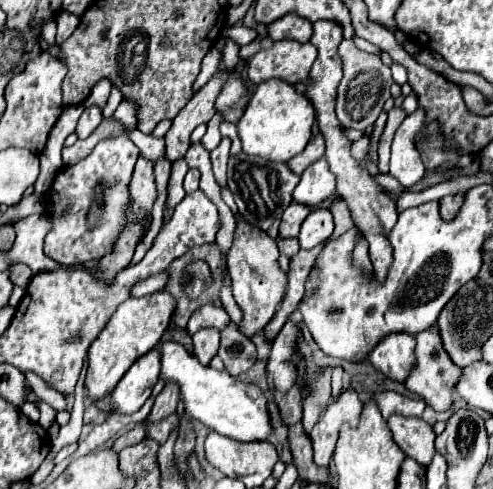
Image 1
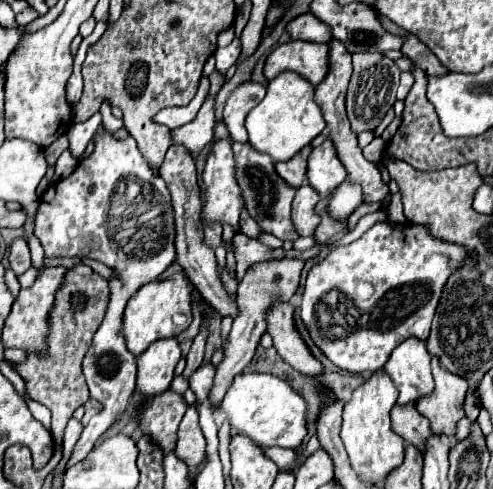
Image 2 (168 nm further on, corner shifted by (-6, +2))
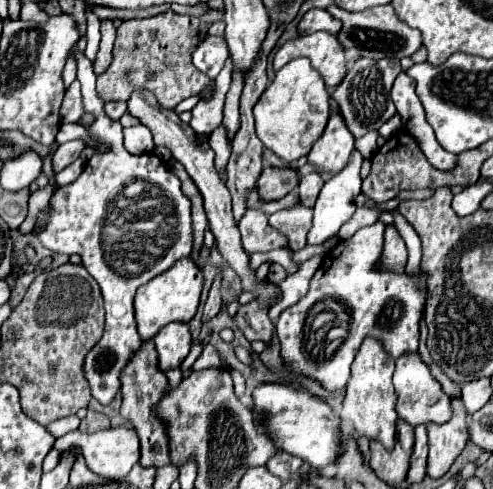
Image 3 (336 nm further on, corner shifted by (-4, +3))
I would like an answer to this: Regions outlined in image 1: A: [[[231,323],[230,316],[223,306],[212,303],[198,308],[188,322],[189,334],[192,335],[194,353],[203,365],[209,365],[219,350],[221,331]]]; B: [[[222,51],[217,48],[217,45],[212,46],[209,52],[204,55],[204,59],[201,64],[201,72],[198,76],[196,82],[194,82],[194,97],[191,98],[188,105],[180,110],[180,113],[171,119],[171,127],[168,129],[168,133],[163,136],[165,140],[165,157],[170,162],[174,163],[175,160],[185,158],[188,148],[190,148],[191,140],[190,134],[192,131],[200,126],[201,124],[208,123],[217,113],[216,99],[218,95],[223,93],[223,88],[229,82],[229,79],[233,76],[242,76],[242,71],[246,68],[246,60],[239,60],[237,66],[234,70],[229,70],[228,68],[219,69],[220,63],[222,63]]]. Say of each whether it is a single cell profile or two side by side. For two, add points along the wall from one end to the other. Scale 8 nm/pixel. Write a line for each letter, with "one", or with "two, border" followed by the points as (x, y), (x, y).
A: two, border (220, 331), (213, 326), (208, 326), (202, 327), (192, 335)
B: two, border (219, 69), (207, 82), (195, 93)

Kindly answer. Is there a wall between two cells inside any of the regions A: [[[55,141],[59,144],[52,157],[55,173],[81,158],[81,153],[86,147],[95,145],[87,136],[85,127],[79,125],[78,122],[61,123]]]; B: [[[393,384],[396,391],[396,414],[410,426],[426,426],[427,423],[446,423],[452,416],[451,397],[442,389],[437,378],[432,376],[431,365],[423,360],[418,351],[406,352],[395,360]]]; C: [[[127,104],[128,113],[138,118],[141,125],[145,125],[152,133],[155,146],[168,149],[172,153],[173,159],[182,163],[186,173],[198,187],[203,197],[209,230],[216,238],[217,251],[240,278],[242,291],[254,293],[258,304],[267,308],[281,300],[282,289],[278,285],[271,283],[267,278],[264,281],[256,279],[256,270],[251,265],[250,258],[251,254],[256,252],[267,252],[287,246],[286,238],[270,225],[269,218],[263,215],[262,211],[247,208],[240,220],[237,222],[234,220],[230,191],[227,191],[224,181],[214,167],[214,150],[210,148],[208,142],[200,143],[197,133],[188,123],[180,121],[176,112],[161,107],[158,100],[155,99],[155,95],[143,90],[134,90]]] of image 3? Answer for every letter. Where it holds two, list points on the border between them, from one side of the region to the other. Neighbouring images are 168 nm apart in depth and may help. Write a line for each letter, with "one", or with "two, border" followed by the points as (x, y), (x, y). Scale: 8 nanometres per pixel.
A: two, border (59, 144), (74, 138), (80, 138), (87, 146)
B: one
C: two, border (237, 222), (241, 244), (250, 254)

